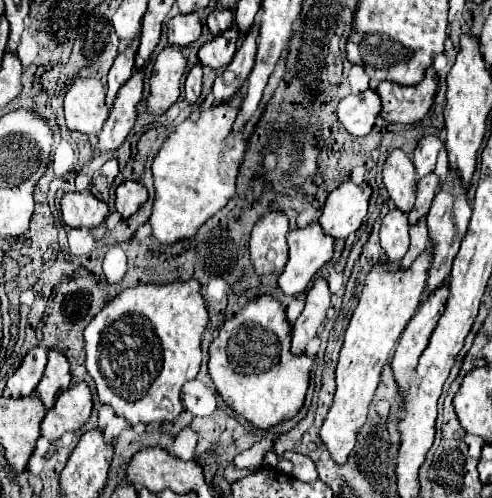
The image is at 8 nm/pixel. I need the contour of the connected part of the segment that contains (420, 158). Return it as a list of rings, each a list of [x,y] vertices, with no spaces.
[[[424,136],[418,142],[418,146],[414,150],[414,156],[412,156],[412,162],[414,162],[418,178],[424,178],[426,174],[430,174],[434,170],[440,146],[442,146],[442,142],[436,136]]]

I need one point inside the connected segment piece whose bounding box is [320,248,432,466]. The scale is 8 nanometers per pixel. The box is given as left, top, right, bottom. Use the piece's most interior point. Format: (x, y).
(389, 299)

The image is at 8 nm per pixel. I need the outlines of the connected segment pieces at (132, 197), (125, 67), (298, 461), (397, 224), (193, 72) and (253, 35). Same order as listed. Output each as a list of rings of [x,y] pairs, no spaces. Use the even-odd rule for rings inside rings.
[[[126,180],[116,188],[116,212],[126,220],[130,218],[144,202],[148,200],[148,192],[142,184]]]
[[[138,38],[132,40],[132,44],[128,44],[114,60],[110,72],[108,72],[108,92],[106,92],[106,104],[112,106],[120,86],[132,76],[134,72],[134,56],[136,56],[136,48],[138,48]]]
[[[286,452],[284,454],[286,460],[290,460],[294,464],[294,470],[292,470],[292,476],[296,476],[296,480],[302,480],[302,482],[310,482],[310,480],[316,480],[318,478],[318,472],[316,472],[316,466],[314,462],[304,456],[304,454],[298,454],[298,452]]]
[[[392,208],[384,216],[382,228],[380,228],[380,246],[388,262],[400,262],[402,256],[406,254],[408,242],[410,242],[408,228],[410,228],[408,216],[398,208]]]
[[[196,64],[190,68],[188,76],[186,76],[186,84],[184,84],[184,92],[186,92],[186,100],[190,104],[194,104],[202,92],[202,66]]]
[[[254,22],[252,28],[248,30],[248,36],[240,38],[240,48],[236,50],[236,56],[232,58],[232,62],[226,66],[226,70],[214,82],[212,92],[214,92],[216,104],[234,96],[240,90],[242,82],[248,78],[248,74],[254,66],[256,38],[258,38],[258,24]]]

